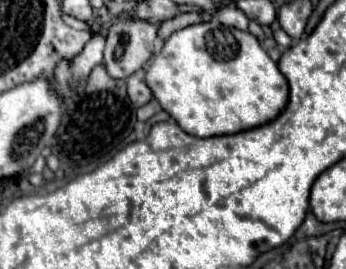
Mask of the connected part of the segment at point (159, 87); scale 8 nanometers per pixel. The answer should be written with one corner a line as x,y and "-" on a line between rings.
216,18
206,24
194,24
174,32
146,68
146,84
150,86
158,104
192,136
228,136
244,130
252,130
272,122
288,102
288,80
280,72
278,64
266,54
256,36
236,28
222,26

